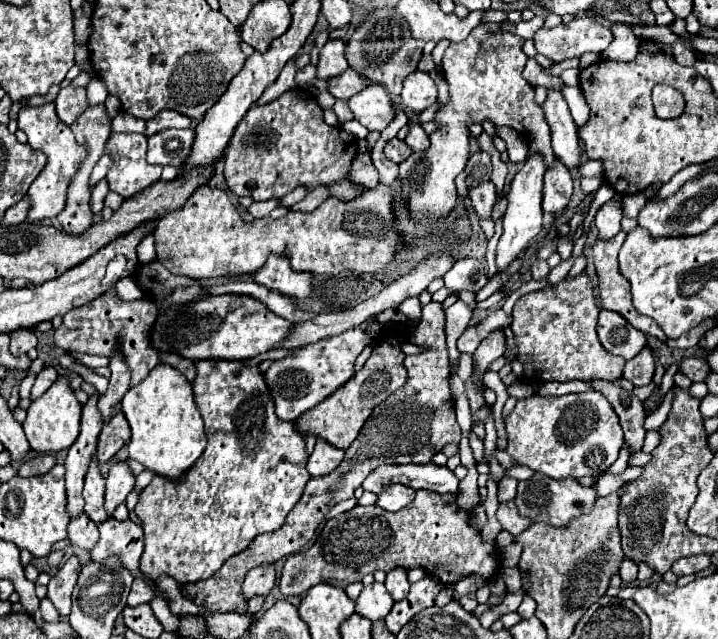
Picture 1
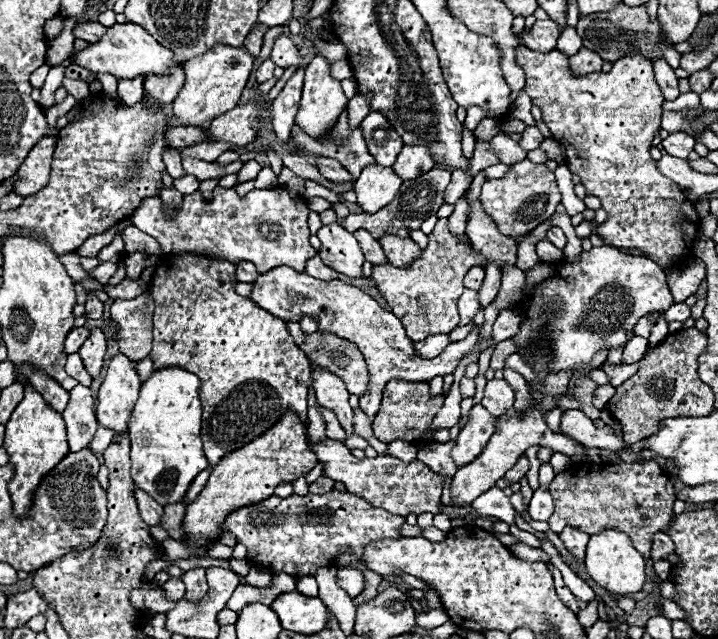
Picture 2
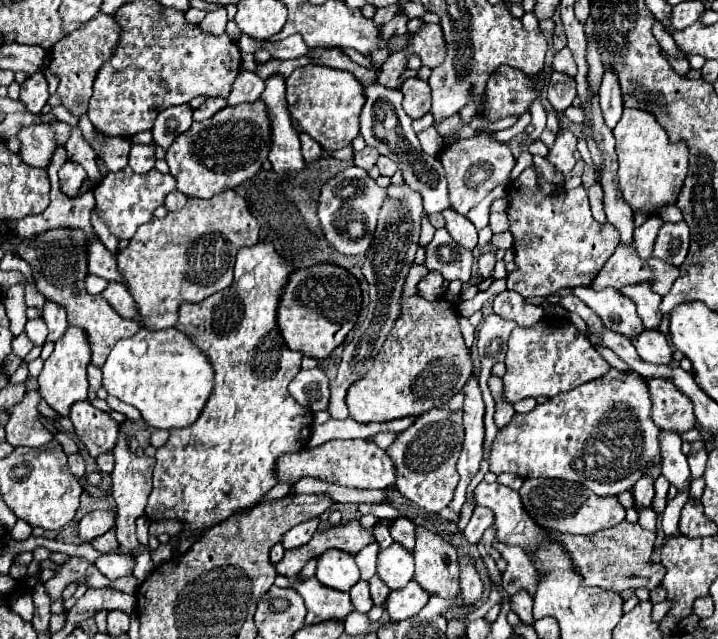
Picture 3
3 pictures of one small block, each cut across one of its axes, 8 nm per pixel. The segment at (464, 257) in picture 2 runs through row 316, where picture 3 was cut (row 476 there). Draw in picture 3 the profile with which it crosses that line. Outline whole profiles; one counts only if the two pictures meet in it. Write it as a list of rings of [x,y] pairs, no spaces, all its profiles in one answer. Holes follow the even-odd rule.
[[[434,408],[426,412],[414,426],[400,432],[394,444],[386,450],[396,466],[396,490],[408,500],[416,502],[426,512],[440,512],[454,498],[454,488],[458,484],[456,460],[462,450],[464,426],[462,412],[450,412]]]

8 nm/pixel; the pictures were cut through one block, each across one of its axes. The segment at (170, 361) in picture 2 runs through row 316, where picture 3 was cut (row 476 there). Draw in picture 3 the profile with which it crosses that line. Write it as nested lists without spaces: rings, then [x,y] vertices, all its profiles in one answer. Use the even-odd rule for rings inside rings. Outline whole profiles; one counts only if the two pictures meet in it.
[[[258,242],[250,248],[242,248],[236,254],[232,286],[228,286],[224,292],[212,294],[206,298],[206,302],[184,302],[178,310],[180,316],[174,328],[188,334],[190,342],[194,342],[210,360],[214,368],[214,390],[200,418],[184,430],[170,430],[168,442],[156,452],[154,488],[146,504],[146,516],[148,520],[174,518],[184,524],[182,532],[178,534],[180,540],[172,548],[174,554],[184,554],[194,544],[188,530],[204,532],[228,520],[232,514],[256,506],[264,494],[278,484],[278,458],[302,450],[312,432],[312,412],[302,408],[288,392],[290,380],[300,372],[302,352],[292,352],[286,348],[276,324],[278,296],[288,280],[290,270],[290,262],[284,262],[270,242]]]

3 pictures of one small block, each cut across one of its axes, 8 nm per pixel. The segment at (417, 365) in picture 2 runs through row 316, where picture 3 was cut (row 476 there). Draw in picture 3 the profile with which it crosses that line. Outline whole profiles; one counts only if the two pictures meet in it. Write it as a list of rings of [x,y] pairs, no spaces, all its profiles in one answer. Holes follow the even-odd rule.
[[[330,440],[312,450],[288,454],[278,462],[280,482],[298,482],[302,476],[314,476],[330,484],[348,488],[390,488],[396,482],[396,468],[386,450],[366,440]]]

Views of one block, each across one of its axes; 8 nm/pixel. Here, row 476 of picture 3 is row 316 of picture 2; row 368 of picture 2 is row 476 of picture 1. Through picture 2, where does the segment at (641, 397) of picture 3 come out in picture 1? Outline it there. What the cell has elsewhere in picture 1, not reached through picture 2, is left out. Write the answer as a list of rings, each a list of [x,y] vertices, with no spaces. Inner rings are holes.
[[[596,390],[558,398],[540,394],[522,398],[506,418],[506,432],[506,452],[518,464],[524,464],[550,478],[598,476],[616,462],[624,444],[618,416],[606,398]]]

